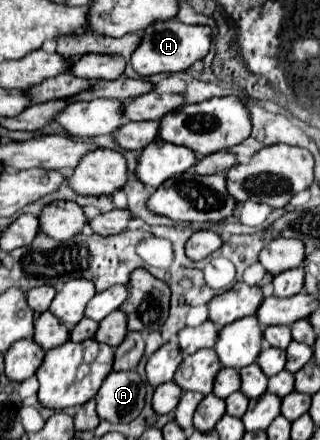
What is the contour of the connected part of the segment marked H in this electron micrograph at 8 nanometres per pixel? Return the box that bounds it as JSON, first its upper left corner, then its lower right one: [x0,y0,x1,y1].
[130,19,212,77]

